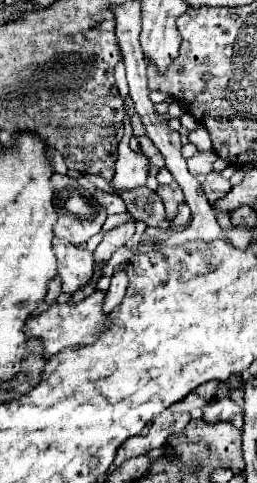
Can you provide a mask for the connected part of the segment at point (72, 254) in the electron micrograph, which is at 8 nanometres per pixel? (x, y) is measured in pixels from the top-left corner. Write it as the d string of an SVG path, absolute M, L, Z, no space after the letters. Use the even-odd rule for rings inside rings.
M66 245L58 259L58 275L62 279L62 293L76 293L86 285L94 273L94 257L90 251L76 245Z

